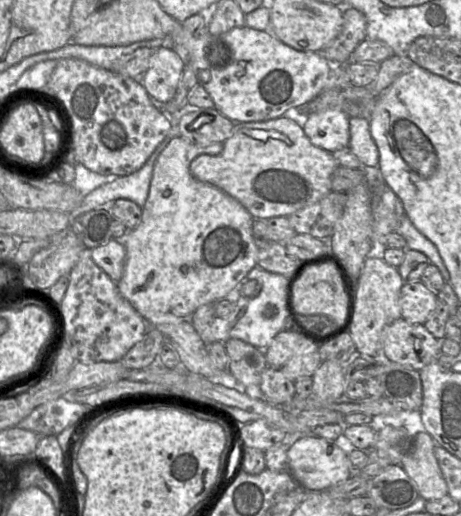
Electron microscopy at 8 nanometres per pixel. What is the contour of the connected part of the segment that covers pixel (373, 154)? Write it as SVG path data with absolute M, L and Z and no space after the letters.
M349 118L349 149L365 167L379 164L379 151L371 133L369 121L364 118Z

